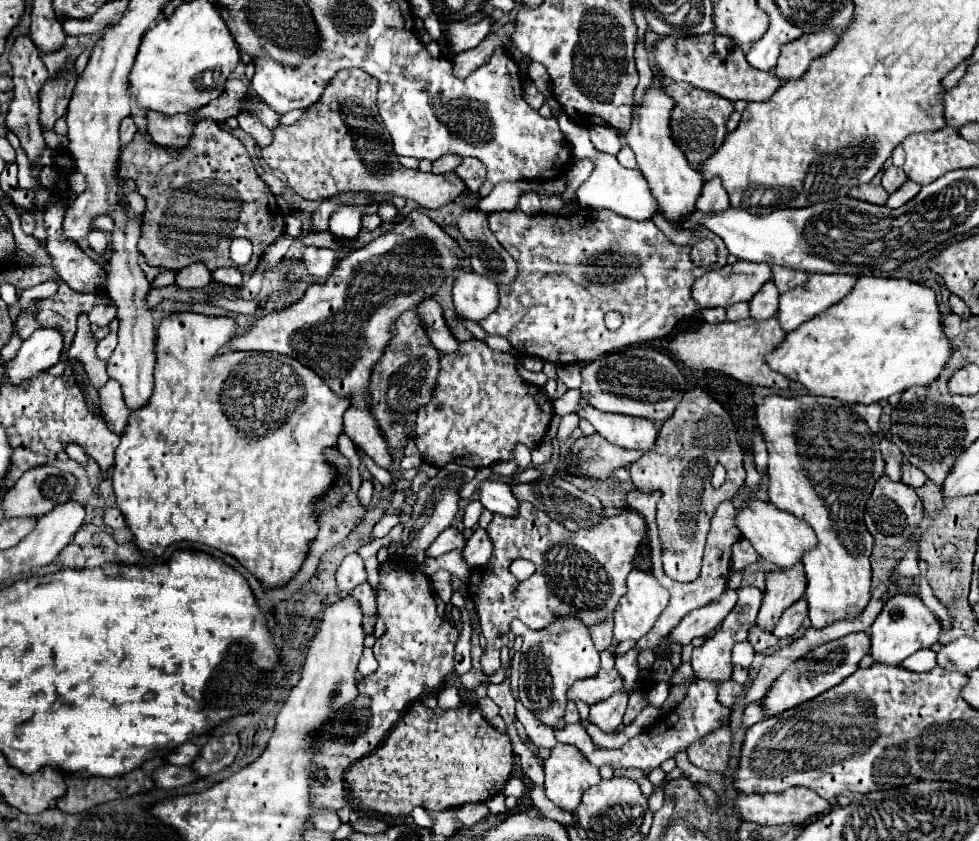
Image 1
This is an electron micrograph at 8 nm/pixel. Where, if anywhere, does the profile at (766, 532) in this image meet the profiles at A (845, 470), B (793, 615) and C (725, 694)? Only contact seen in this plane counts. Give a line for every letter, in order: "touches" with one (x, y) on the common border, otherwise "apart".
A: touches (800, 520)
B: apart
C: apart

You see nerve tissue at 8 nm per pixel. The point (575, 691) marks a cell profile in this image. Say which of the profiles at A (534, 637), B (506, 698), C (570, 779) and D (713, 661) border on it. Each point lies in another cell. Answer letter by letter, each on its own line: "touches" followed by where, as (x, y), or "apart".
A: touches (577, 680)
B: apart
C: apart
D: apart

